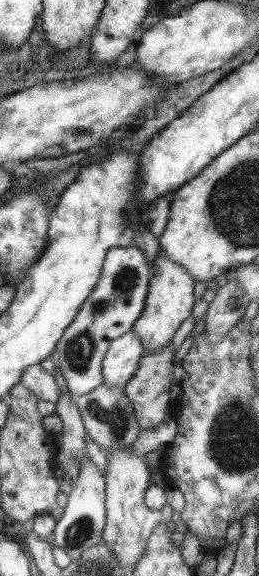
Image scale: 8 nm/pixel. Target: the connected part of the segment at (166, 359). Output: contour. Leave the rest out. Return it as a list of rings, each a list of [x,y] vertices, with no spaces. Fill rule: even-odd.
[[[170,344],[152,354],[145,354],[140,361],[140,368],[134,378],[126,385],[126,396],[136,412],[144,431],[155,429],[159,424],[166,422],[170,417],[171,391],[176,383],[176,350]]]

